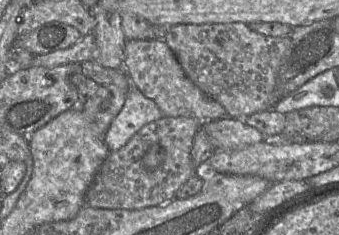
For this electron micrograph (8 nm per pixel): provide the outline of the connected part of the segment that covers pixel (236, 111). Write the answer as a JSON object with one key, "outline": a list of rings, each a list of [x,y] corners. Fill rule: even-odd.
{"outline":[[[242,22],[224,24],[180,24],[171,26],[164,38],[188,78],[206,95],[220,103],[229,117],[244,119],[254,113],[272,109],[278,102],[278,74],[289,56],[289,36],[271,37],[252,31]]]}

